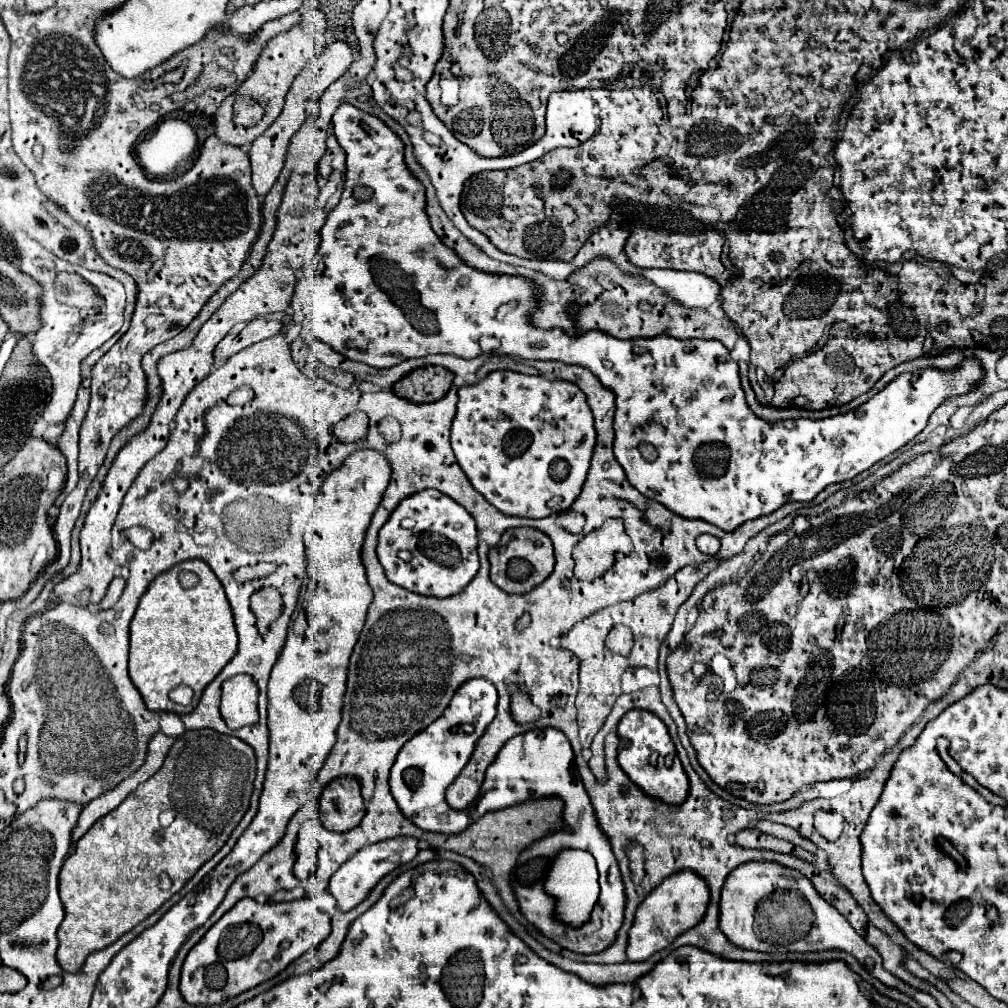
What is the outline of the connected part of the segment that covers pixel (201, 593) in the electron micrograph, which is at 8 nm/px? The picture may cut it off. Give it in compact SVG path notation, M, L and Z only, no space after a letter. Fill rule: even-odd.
M186 560L180 562L176 566L172 566L170 570L166 570L164 574L156 576L148 590L144 592L144 596L138 602L136 614L130 622L130 680L134 682L134 686L138 688L138 692L144 698L144 704L148 710L154 712L176 712L176 714L188 714L196 708L204 688L220 674L220 670L232 660L232 656L236 654L236 644L238 644L238 634L234 628L234 618L232 618L232 610L230 604L226 600L226 592L220 584L220 580L216 578L216 574L212 572L212 568L204 562L204 560ZM180 570L192 570L198 574L200 582L194 588L182 588L178 582L178 572ZM180 684L186 684L194 690L192 702L188 706L176 704L168 698L168 692Z

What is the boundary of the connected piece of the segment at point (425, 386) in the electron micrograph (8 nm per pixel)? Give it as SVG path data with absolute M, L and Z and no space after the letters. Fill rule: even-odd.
M424 366L412 370L402 380L398 380L392 386L392 392L416 404L436 402L444 398L446 392L450 390L452 378L454 374L442 366Z

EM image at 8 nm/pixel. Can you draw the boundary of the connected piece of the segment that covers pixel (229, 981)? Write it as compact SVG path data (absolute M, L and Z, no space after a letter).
M244 898L228 910L188 952L182 966L180 994L192 1006L222 1004L224 1000L274 978L308 948L318 946L328 932L330 916L318 910L312 898L266 904Z

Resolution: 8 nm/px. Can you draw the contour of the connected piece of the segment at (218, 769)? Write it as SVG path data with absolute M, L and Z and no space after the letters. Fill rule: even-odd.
M188 730L176 738L162 768L140 784L126 800L96 820L92 828L76 842L76 850L66 858L60 870L60 898L66 916L58 928L58 964L66 972L78 972L88 954L102 950L116 942L122 934L154 914L168 898L184 888L184 884L208 862L228 840L236 824L248 810L252 782L256 776L254 750L236 736L226 736L216 730ZM164 810L174 810L176 820L162 828L158 816ZM160 874L168 874L172 880L170 890L160 888Z

